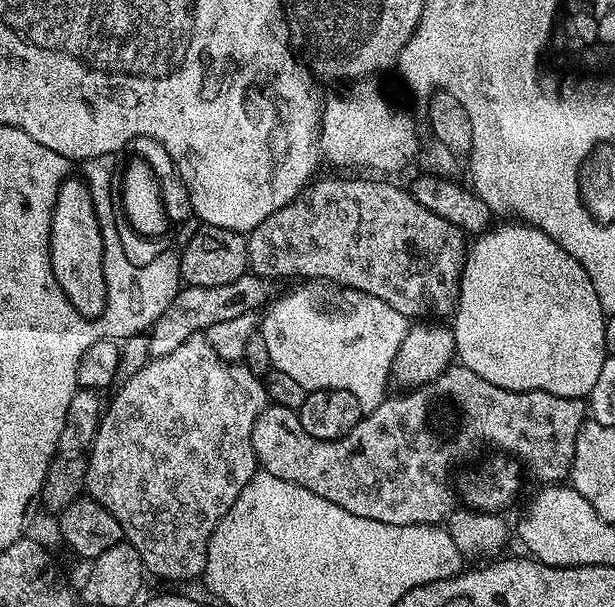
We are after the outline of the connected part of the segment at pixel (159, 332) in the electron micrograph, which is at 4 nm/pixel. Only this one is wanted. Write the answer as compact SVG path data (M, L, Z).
M253 273L240 276L234 283L219 284L218 287L183 286L170 306L159 316L148 333L151 343L150 355L161 357L180 347L186 339L205 332L214 323L236 319L239 315L259 310L269 300L271 285L265 278Z

